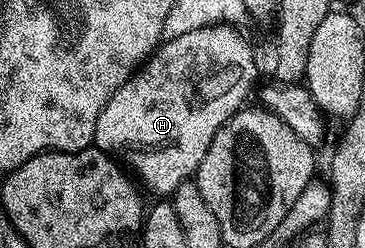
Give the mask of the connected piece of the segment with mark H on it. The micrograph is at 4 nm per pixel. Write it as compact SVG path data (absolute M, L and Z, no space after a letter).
M216 25L190 30L189 33L184 33L175 40L164 42L156 50L155 54L143 64L141 70L132 75L129 81L125 81L125 85L121 85L121 89L117 89L117 93L113 97L109 97L105 109L101 109L101 117L97 117L94 146L98 147L99 150L105 152L107 155L114 156L120 164L130 168L137 176L137 179L137 174L139 174L140 180L138 179L138 182L144 188L147 186L155 194L155 197L169 197L175 192L177 185L188 182L194 176L195 171L199 168L201 161L205 157L205 153L209 149L209 145L213 141L213 137L217 133L217 129L221 129L221 125L228 123L234 117L236 111L240 110L248 102L248 100L246 101L247 94L250 93L251 86L254 83L255 51L251 48L250 41L239 32L239 29L231 25Z

